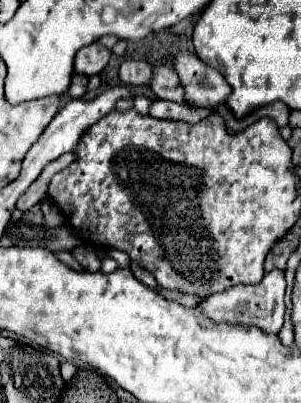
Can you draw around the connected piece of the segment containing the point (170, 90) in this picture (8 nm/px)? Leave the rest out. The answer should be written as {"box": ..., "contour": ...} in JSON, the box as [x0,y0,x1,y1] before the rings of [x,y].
{"box":[150,66,200,110],"contour":[[[156,66],[154,68],[154,76],[150,80],[150,88],[152,88],[156,98],[172,100],[172,102],[178,102],[178,104],[186,104],[192,110],[200,110],[198,106],[192,106],[190,102],[186,102],[182,84],[178,82],[178,74],[170,66]]]}

